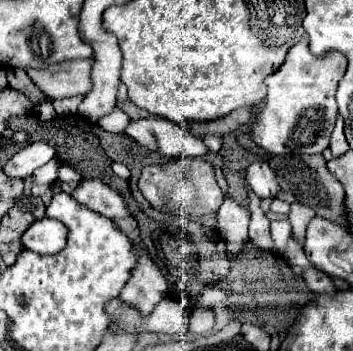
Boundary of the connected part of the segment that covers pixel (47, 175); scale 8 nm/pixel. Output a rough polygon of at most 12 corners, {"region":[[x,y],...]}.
{"region":[[51,159],[33,173],[37,185],[49,185],[57,179],[59,161]]}

